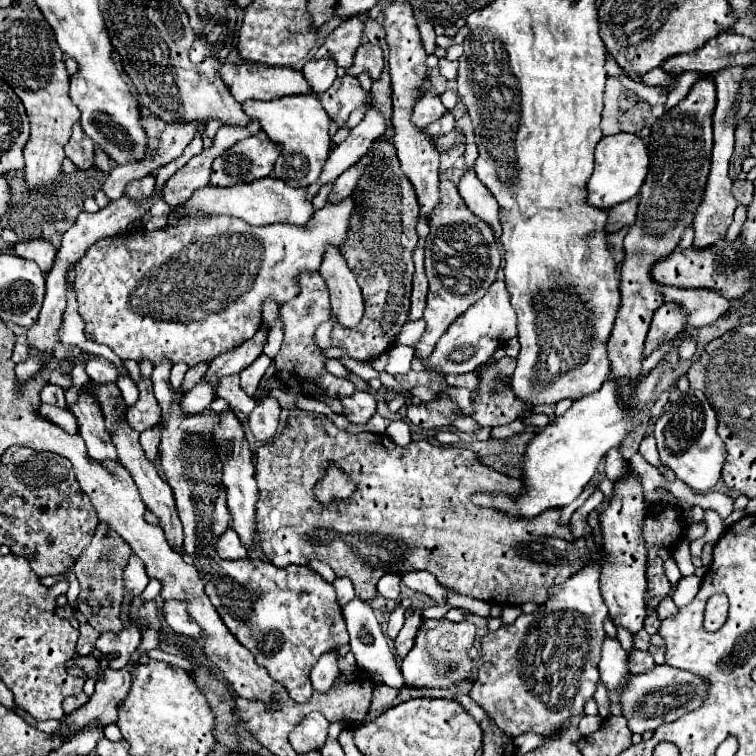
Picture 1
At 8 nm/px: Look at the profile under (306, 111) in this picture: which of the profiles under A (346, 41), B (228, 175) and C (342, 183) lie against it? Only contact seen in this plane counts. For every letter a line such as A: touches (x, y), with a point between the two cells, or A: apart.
A: apart
B: touches (276, 145)
C: apart

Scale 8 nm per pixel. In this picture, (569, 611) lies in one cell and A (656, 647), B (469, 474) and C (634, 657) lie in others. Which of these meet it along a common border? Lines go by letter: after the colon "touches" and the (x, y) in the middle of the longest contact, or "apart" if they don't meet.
A: apart
B: touches (578, 568)
C: apart

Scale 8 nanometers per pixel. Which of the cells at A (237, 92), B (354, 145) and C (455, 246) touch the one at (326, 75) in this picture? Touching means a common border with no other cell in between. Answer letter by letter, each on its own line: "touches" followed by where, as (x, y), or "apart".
A: touches (307, 81)
B: apart
C: apart

